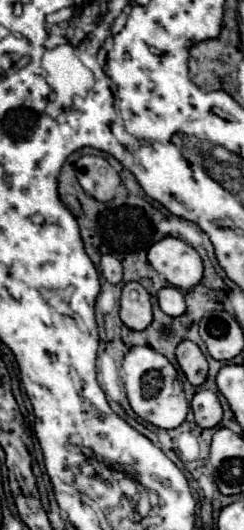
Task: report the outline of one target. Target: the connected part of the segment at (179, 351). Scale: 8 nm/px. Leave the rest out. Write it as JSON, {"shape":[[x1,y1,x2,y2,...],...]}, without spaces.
{"shape":[[182,341,176,347,176,359,178,359,178,365,184,371,186,379,194,387,198,387,198,385,202,385,206,381,208,363,206,363,206,357,204,357,204,353,200,351,200,347,196,343]]}

